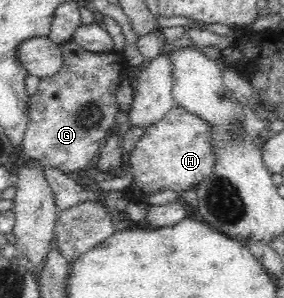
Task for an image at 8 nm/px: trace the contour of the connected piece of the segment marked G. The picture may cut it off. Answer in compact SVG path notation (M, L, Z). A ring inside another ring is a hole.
M72 40L62 43L60 47L63 59L61 70L49 78L40 79L37 92L29 98L29 122L22 143L22 153L31 159L39 160L46 168L55 167L67 173L85 170L101 151L106 134L114 129L113 122L117 120L119 111L117 88L129 66L127 57L120 51L95 53L85 50Z

